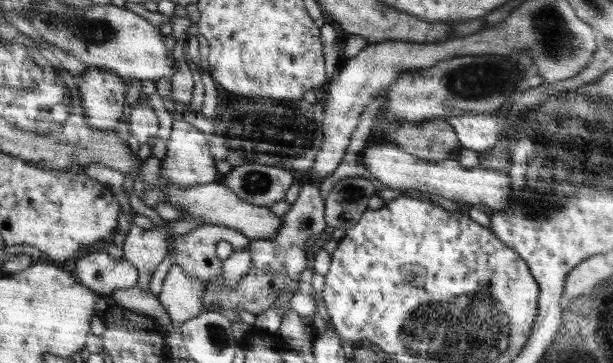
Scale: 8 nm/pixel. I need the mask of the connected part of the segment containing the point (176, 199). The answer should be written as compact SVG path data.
M221 180L213 183L193 185L187 189L182 189L177 185L169 185L164 190L164 196L166 196L166 202L171 204L171 206L185 210L185 214L189 218L202 216L204 224L219 224L229 227L245 235L249 241L275 239L277 231L281 229L282 217L271 212L269 207L243 202Z

